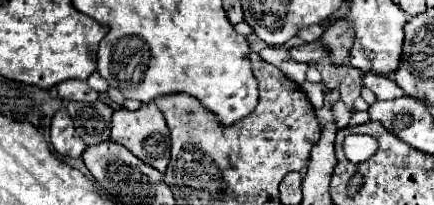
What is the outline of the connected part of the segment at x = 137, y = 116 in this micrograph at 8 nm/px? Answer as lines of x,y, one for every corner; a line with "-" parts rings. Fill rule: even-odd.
153,103
143,105
137,111
127,111
127,109
115,111
113,113
113,127
111,127
111,141
127,147
143,163
155,167
157,171
163,173
167,169
171,139
169,139
169,131
167,131
167,123
163,119
163,113

